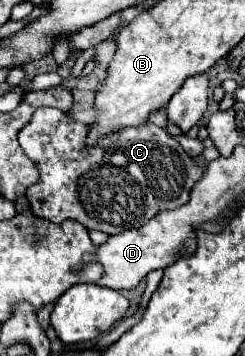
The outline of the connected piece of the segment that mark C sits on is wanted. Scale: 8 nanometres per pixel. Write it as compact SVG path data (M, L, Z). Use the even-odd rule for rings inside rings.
M40 106L36 108L30 124L26 124L26 128L22 128L22 132L18 134L24 154L36 164L40 172L38 182L26 190L26 198L34 216L50 220L54 224L70 218L84 224L88 230L120 234L124 230L140 228L158 212L174 210L190 200L192 186L200 180L202 170L198 168L198 160L190 158L182 150L182 146L166 134L164 128L152 122L120 128L98 140L94 146L84 144L88 130L88 124L72 120L68 112Z

